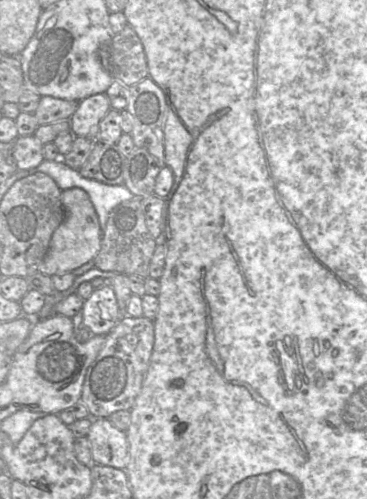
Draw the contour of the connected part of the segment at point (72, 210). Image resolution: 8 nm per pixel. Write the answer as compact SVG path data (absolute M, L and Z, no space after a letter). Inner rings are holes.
M70 188L61 193L64 220L54 231L49 250L39 265L38 271L53 276L72 272L83 264L93 261L100 250L103 232L88 194L81 188Z

